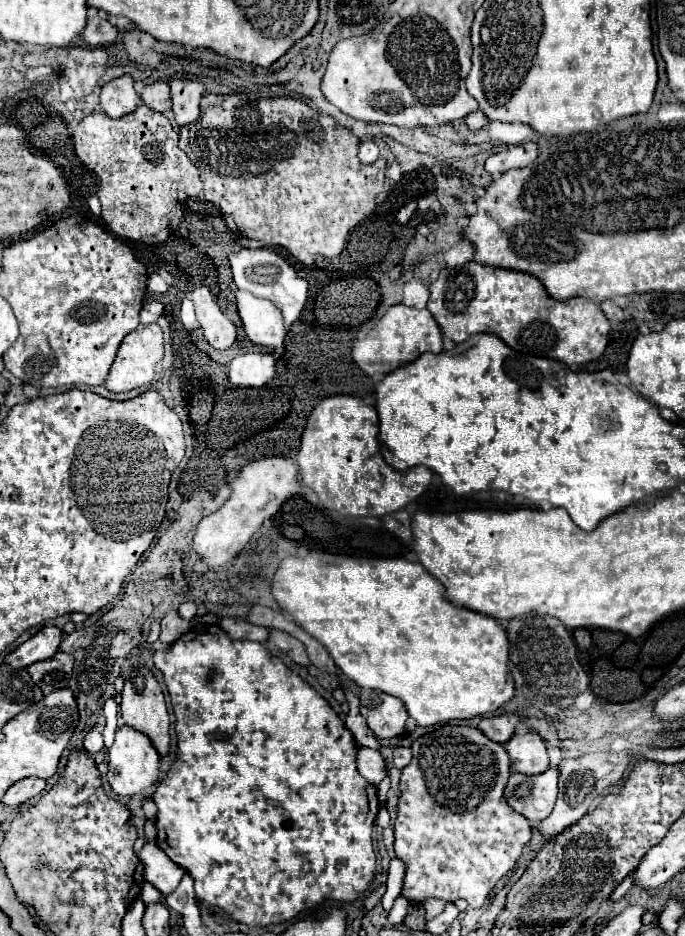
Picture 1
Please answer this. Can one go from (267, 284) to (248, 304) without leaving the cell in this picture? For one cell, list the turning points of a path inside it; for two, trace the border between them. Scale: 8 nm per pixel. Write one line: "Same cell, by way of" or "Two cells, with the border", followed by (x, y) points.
Two cells, with the border (238, 289), (246, 290), (253, 294), (253, 296), (273, 302), (281, 310), (284, 323), (289, 328)

